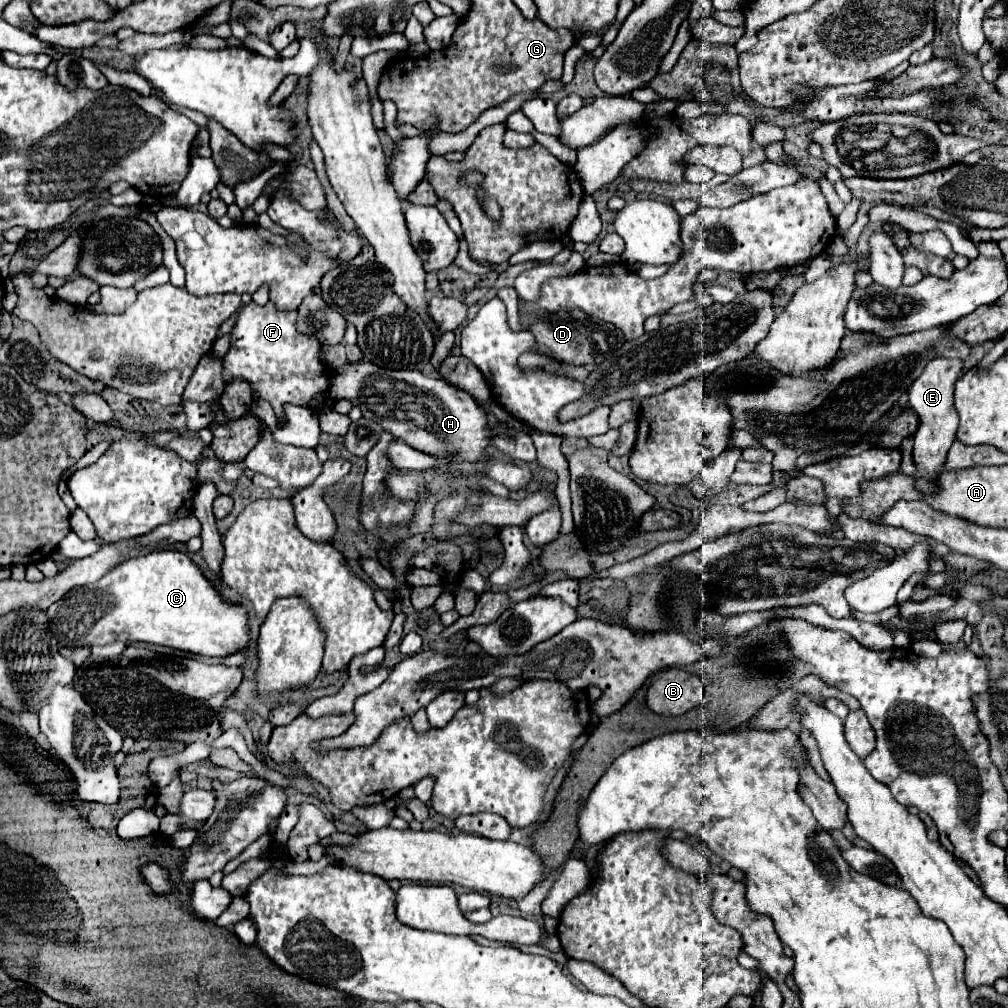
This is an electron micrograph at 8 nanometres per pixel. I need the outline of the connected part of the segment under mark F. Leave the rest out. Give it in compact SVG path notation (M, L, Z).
M251 302L239 312L229 354L223 358L223 380L227 384L233 378L249 382L253 398L261 398L273 406L279 428L287 424L285 404L309 408L309 402L325 394L331 382L329 368L321 360L321 344L315 336L297 330L297 310L279 312L271 302L265 306Z

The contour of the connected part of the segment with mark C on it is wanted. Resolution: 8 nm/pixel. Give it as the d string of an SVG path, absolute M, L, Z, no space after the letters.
M153 550L123 560L99 582L85 588L109 596L67 594L47 610L51 632L63 646L95 646L115 640L149 642L219 658L249 646L251 636L247 610L229 604L203 570L179 550Z

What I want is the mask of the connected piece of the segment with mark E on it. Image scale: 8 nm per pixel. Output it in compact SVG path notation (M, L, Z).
M933 358L927 366L925 372L913 382L909 390L909 404L911 408L919 414L919 430L915 434L915 446L913 446L913 458L919 468L917 472L917 488L925 494L931 494L937 490L935 478L939 472L943 472L945 456L955 442L955 432L959 426L959 414L955 412L953 406L953 390L955 382L959 380L963 362L961 360L951 360L951 358Z

